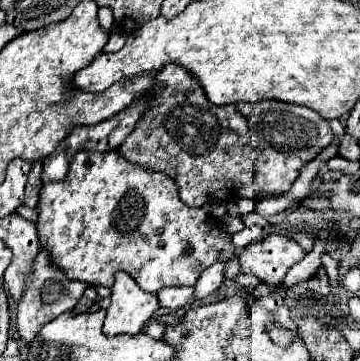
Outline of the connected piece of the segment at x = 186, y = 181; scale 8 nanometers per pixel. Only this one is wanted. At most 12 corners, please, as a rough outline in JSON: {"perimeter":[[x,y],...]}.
{"perimeter":[[167,64],[119,152],[189,206],[257,198],[249,124]]}

